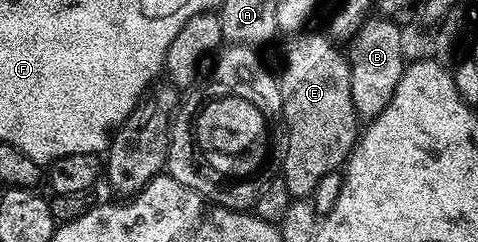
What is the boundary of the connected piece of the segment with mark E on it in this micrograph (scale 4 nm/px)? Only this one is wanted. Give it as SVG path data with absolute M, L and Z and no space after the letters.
M325 33L306 34L295 37L286 54L286 67L280 72L282 87L282 117L286 131L286 159L280 162L280 177L286 181L291 199L306 200L313 195L316 184L328 172L338 170L349 159L359 137L360 119L352 104L350 64L345 53L331 42Z

